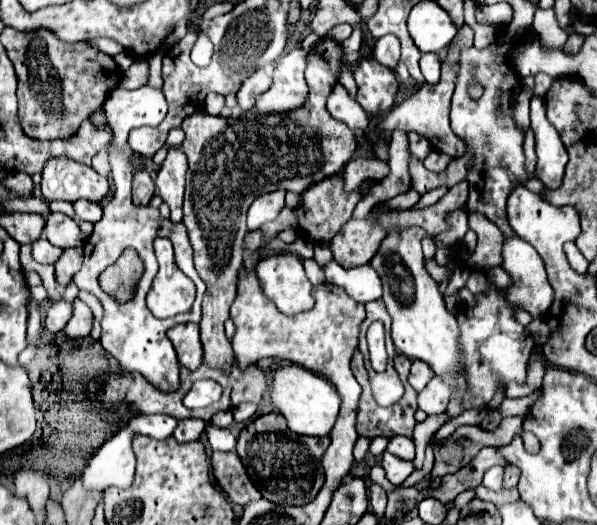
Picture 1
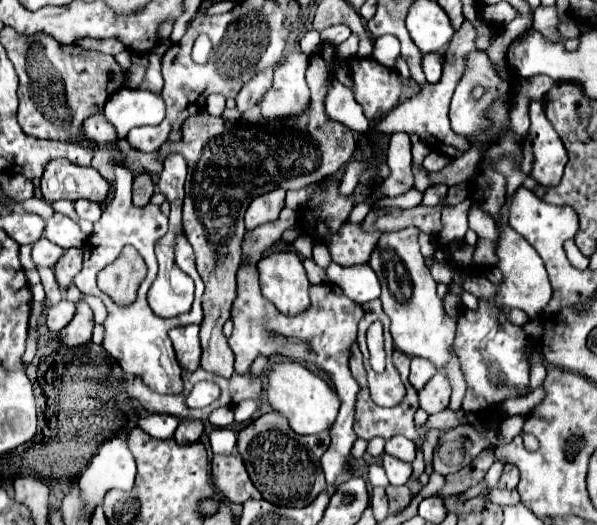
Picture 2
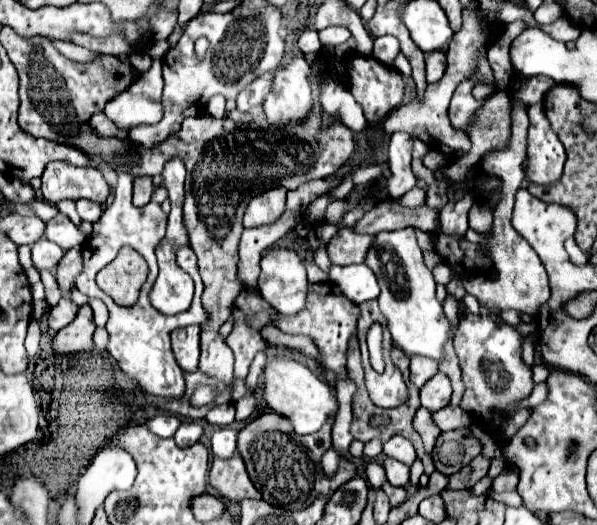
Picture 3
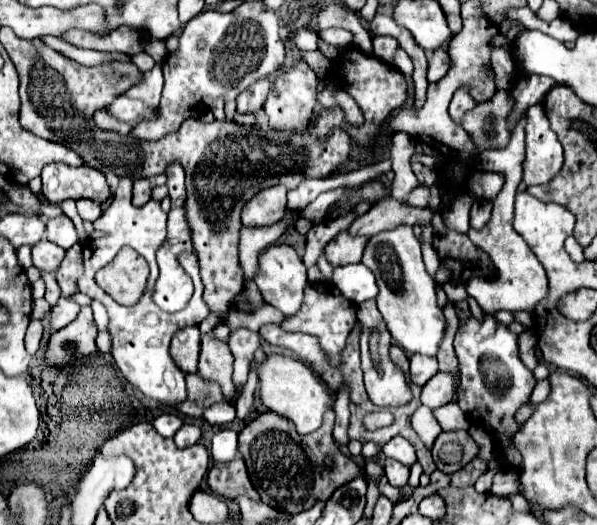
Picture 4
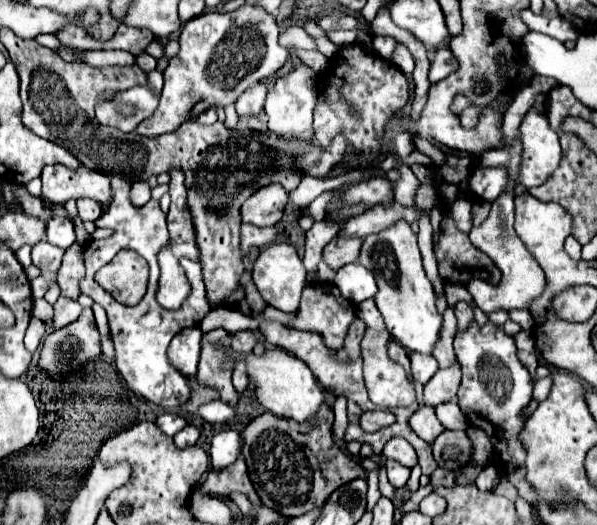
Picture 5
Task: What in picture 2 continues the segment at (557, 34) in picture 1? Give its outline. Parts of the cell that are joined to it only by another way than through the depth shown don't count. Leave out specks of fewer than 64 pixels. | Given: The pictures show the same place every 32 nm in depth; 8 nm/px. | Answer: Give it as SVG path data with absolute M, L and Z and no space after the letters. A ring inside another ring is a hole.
M538 6L534 10L534 24L532 28L538 30L546 40L550 42L564 42L560 32L558 32L558 16L556 16L556 6Z

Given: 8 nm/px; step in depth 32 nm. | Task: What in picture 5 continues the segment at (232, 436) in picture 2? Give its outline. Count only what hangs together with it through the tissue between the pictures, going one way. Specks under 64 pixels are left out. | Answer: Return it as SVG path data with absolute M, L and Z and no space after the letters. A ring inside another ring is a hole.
M222 430L212 438L212 446L210 446L210 460L212 460L212 468L224 468L228 464L232 464L236 460L236 456L240 454L240 446L242 446L242 438L240 432L236 430Z

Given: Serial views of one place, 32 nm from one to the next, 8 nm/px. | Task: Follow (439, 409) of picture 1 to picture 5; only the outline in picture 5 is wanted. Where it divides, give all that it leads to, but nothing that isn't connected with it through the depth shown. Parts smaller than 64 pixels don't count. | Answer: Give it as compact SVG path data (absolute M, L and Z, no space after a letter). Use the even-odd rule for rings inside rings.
M454 364L452 368L446 368L446 370L438 370L424 384L424 394L422 394L424 404L436 408L438 404L454 402L458 386L460 386L460 376L462 374L460 374L460 366L458 364Z

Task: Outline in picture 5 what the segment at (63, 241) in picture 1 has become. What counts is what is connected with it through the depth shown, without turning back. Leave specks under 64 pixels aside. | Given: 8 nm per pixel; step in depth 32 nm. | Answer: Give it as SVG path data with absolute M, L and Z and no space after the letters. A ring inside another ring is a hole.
M52 218L46 224L46 240L54 246L60 248L70 248L76 242L76 232L74 232L74 224L68 218Z

